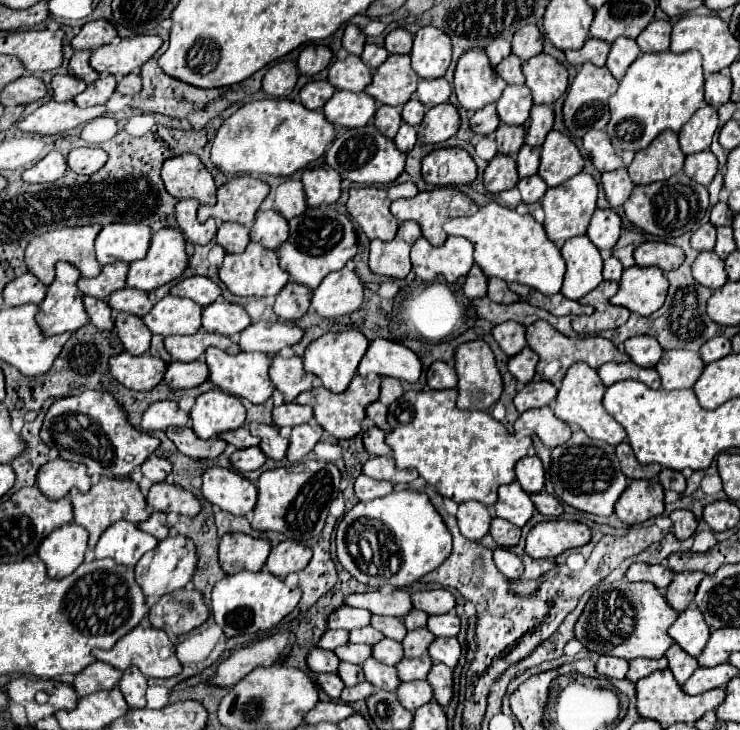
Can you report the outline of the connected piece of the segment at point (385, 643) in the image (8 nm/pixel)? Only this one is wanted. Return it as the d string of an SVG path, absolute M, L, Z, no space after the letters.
M384 638L384 640L380 640L378 644L374 644L372 654L374 654L374 658L376 658L378 662L388 664L388 666L396 666L396 664L404 658L404 648L402 648L400 642Z

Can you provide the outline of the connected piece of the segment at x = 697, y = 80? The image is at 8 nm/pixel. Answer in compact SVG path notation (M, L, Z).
M670 50L640 54L628 68L614 96L610 96L610 122L606 134L612 146L638 152L646 148L662 130L678 132L704 100L704 72L698 50L674 54Z

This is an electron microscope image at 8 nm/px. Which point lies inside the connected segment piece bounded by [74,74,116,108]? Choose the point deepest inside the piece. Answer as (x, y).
(98, 92)

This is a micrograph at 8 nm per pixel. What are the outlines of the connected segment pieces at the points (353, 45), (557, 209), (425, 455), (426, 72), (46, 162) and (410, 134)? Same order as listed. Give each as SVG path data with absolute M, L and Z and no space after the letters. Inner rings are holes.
M348 24L348 26L344 28L344 36L342 36L342 46L348 50L348 54L360 56L364 44L366 44L366 36L364 36L364 32L362 32L358 26Z
M586 172L576 174L574 178L566 180L560 186L548 188L546 194L542 196L542 208L546 212L544 230L546 230L548 240L558 242L558 240L568 240L568 238L586 234L590 218L592 218L592 214L596 210L596 198L598 198L598 186L596 186L594 178L590 174L586 174Z
M456 388L406 392L400 402L390 406L388 420L392 430L386 434L386 444L392 448L398 468L418 470L440 496L452 498L458 504L476 500L492 506L498 500L498 486L514 482L514 466L528 454L532 438L510 434L504 424L496 422L487 411L458 410L456 396Z
M424 26L414 36L412 68L420 78L442 78L450 66L452 46L448 34L436 26Z
M50 152L40 162L36 162L32 168L28 168L22 174L22 178L26 182L30 182L30 184L36 184L36 182L54 182L54 180L58 180L66 172L66 168L68 168L66 158L60 152Z
M402 124L396 138L394 138L394 142L396 142L400 152L410 152L416 144L416 128L408 126L408 124Z

